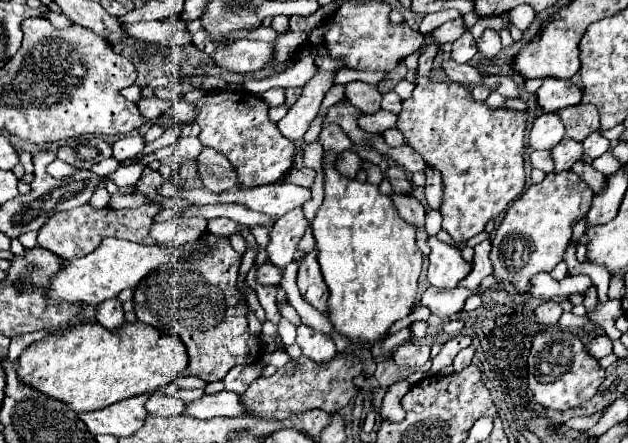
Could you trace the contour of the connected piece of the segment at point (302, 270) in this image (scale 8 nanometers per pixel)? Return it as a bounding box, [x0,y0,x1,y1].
[297,250,329,314]

